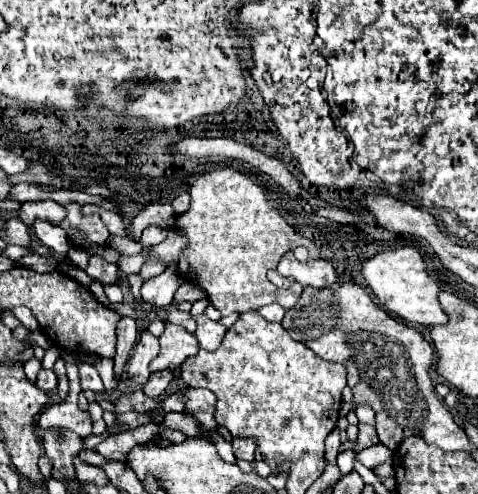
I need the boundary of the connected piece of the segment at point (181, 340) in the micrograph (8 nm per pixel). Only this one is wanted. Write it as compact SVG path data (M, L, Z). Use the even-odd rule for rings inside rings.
M165 322L165 330L159 336L159 344L161 344L161 352L157 358L151 360L151 366L149 366L151 372L165 370L165 368L175 370L183 364L185 358L199 352L199 342L195 334L171 322Z

